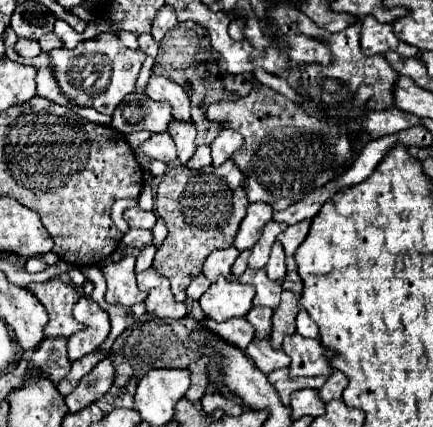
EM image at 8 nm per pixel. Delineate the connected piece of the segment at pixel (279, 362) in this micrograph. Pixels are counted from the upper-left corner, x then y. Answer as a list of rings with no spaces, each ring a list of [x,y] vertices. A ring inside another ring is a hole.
[[[253,339],[251,345],[245,349],[245,355],[247,355],[247,357],[253,361],[253,365],[255,365],[259,371],[263,371],[265,375],[269,375],[269,373],[275,371],[275,369],[287,367],[289,361],[291,361],[291,359],[287,357],[287,353],[271,349],[269,339],[263,339],[263,341]]]

